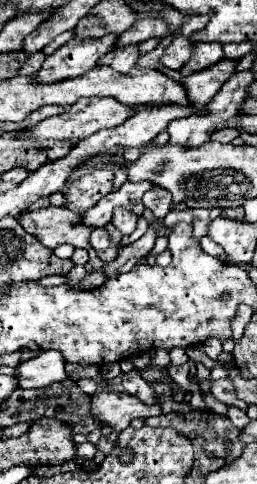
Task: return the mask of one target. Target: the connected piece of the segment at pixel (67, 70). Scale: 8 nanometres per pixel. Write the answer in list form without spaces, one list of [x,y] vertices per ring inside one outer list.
[[[104,36],[100,40],[70,40],[48,56],[42,68],[36,72],[36,80],[42,84],[54,84],[60,80],[76,78],[96,66],[96,62],[110,50],[114,50],[116,36]]]

